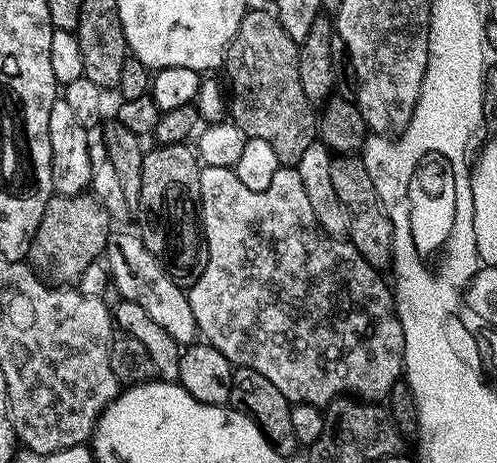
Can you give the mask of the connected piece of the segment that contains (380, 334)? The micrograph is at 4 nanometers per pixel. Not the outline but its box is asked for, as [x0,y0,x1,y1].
[188,166,406,406]

